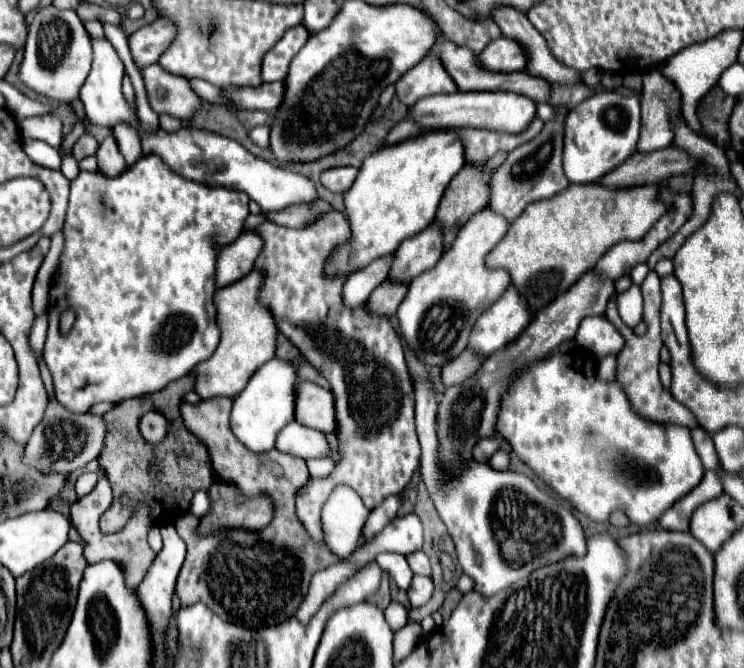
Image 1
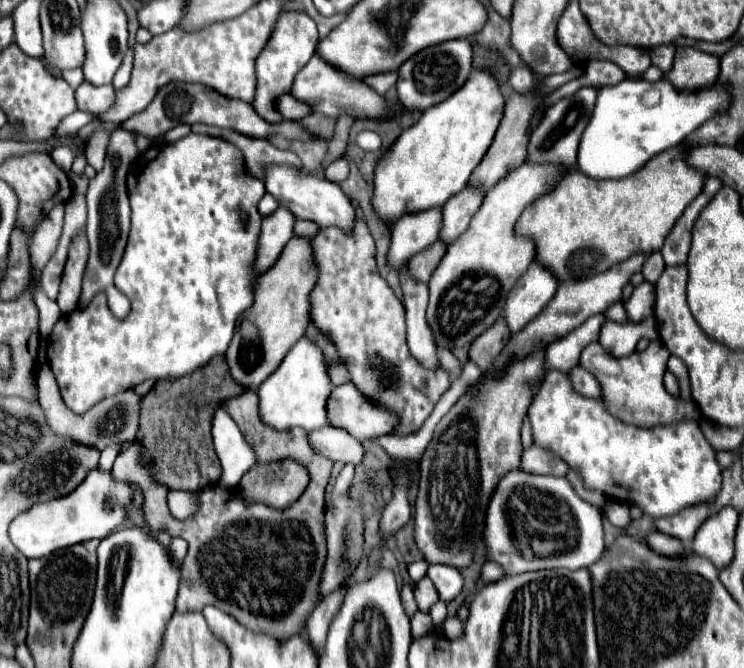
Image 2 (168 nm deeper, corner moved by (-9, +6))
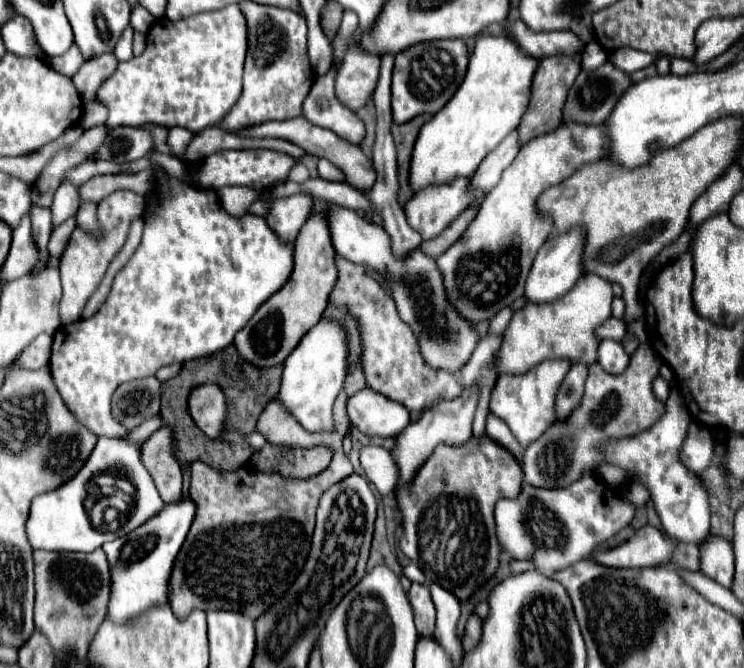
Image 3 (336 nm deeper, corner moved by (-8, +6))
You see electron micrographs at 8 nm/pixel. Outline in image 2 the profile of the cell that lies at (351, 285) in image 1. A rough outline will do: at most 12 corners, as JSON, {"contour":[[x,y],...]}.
{"contour":[[443,209],[405,213],[391,231],[399,267],[439,239]]}

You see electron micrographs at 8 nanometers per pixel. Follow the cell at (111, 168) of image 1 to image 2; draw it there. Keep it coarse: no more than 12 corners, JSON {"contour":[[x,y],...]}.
{"contour":[[83,81],[75,91],[79,111],[103,113],[113,105],[113,85]]}

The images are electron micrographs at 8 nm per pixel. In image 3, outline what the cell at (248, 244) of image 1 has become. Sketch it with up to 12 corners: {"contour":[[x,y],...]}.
{"contour":[[310,195],[282,197],[266,221],[282,243],[294,243],[310,217]]}

